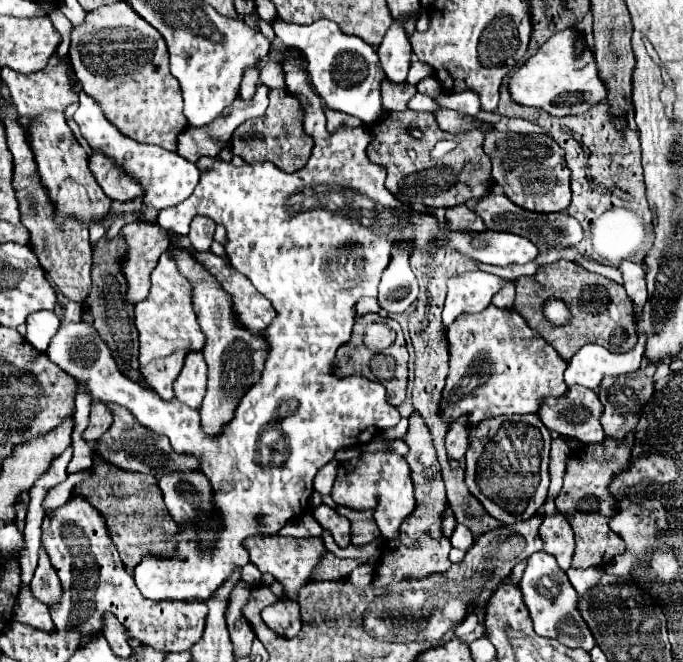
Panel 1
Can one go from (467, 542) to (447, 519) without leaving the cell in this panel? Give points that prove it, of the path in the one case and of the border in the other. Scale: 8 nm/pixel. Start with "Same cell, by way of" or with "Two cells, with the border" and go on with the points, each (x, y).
Two cells, with the border (450, 538), (453, 535), (453, 532), (455, 531), (455, 528), (457, 527), (458, 523)

